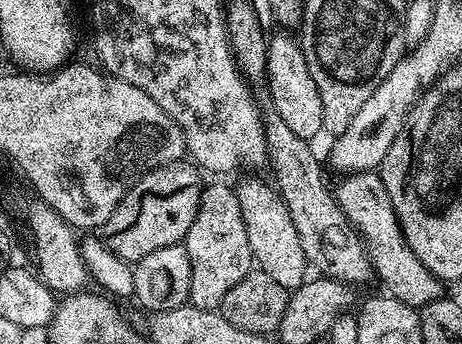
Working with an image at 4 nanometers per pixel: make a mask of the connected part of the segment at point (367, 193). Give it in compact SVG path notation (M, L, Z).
M363 170L359 174L345 174L342 179L335 186L337 203L343 216L347 216L347 220L365 243L365 252L369 256L369 263L373 265L376 281L381 281L392 297L414 308L426 306L431 300L442 297L445 292L444 283L423 267L422 261L411 252L402 238L397 213L387 196L387 188L380 173Z

